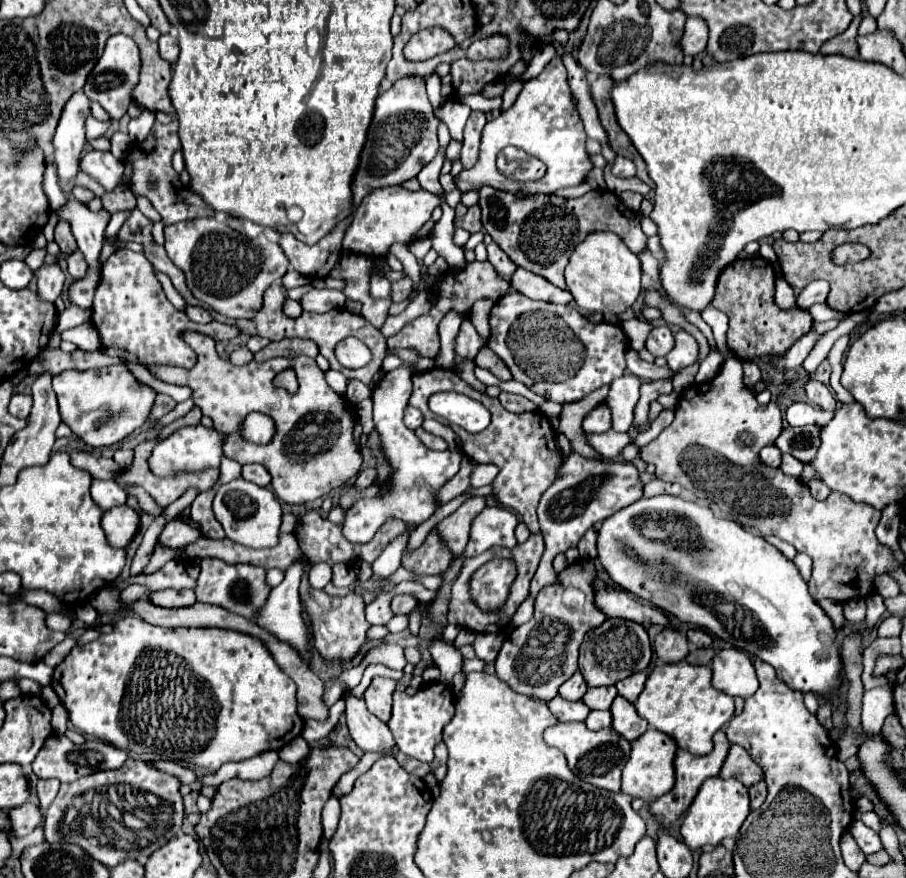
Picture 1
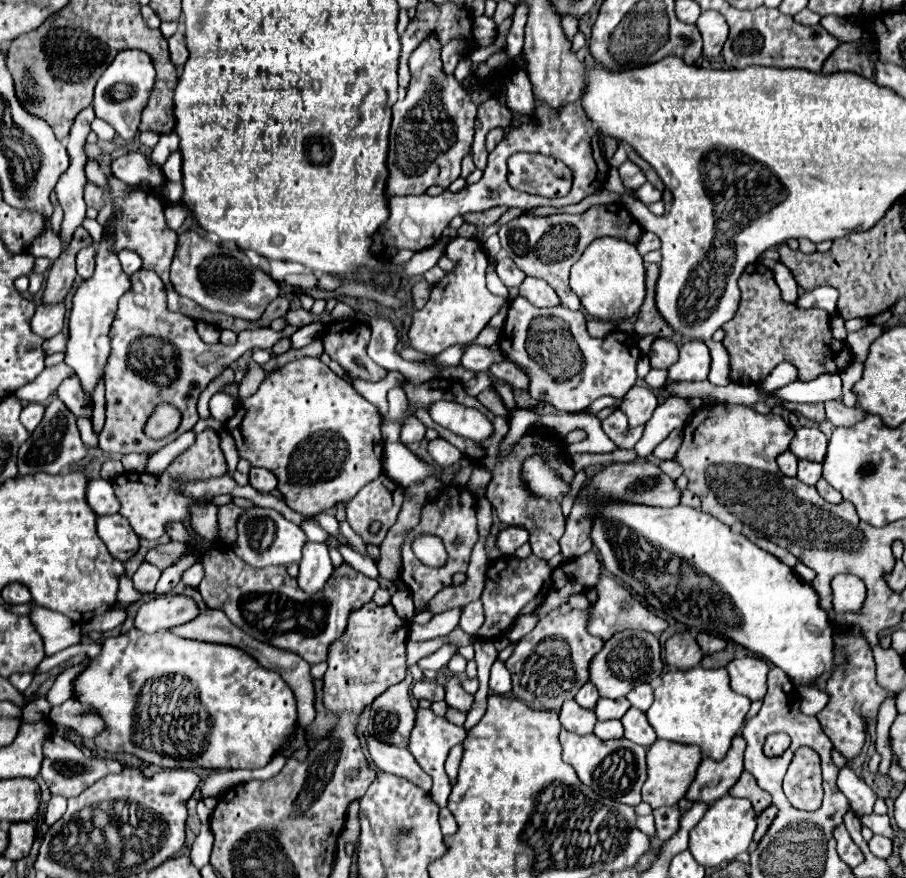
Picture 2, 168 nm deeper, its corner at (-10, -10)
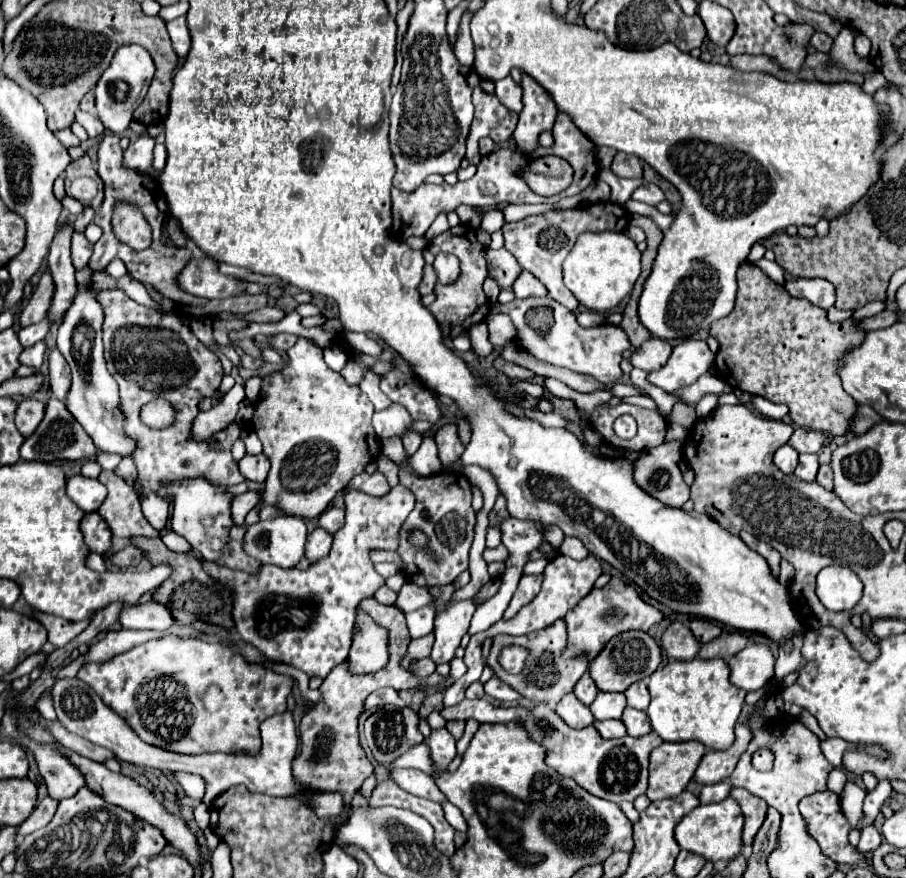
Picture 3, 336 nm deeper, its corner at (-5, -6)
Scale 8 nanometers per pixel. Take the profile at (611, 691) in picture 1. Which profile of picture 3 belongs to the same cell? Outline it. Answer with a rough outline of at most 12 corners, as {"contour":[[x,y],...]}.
{"contour":[[598,692],[590,706],[596,720],[622,718],[624,694]]}

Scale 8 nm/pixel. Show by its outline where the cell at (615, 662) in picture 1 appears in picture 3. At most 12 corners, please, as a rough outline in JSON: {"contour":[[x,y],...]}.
{"contour":[[646,632],[614,636],[592,662],[602,692],[648,678],[662,650]]}

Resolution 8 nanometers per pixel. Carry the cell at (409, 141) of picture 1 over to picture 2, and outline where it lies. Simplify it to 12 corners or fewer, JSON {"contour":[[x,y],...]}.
{"contour":[[437,40],[393,106],[389,198],[447,188],[477,108]]}

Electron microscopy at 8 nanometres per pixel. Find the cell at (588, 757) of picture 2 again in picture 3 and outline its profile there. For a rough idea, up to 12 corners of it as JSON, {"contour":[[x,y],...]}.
{"contour":[[486,698],[446,720],[518,722],[546,764],[608,802],[648,788],[654,732],[604,740],[548,704],[496,708]]}

